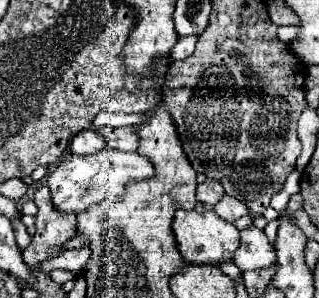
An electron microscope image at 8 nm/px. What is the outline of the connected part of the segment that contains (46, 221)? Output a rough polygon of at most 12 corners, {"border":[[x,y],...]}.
{"border":[[41,186],[35,194],[39,206],[37,234],[23,260],[37,266],[61,252],[75,236],[73,214],[51,202],[51,192]]}

